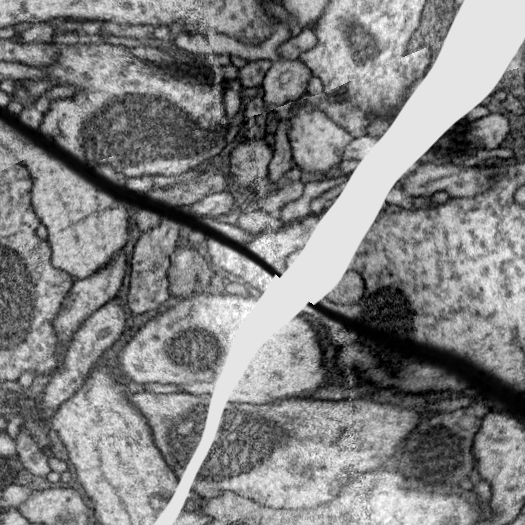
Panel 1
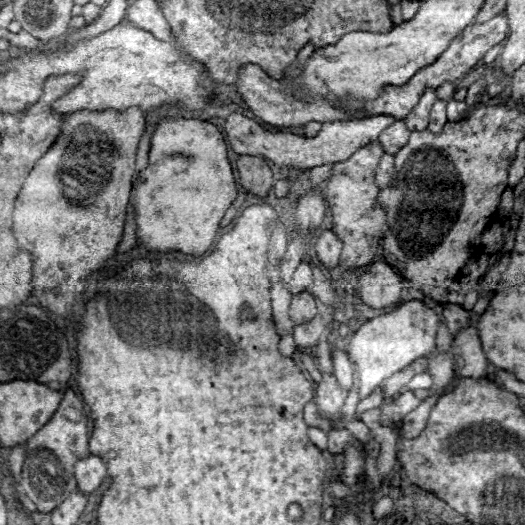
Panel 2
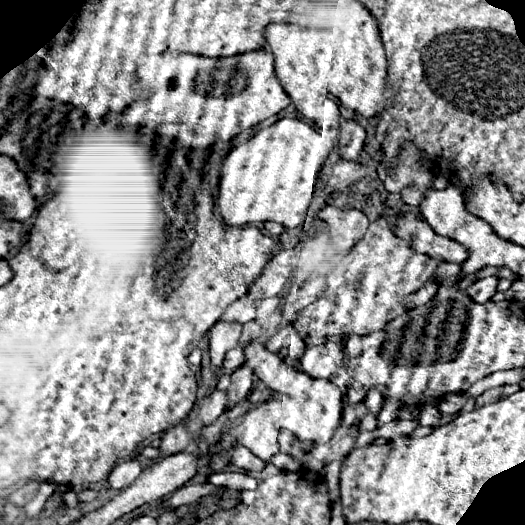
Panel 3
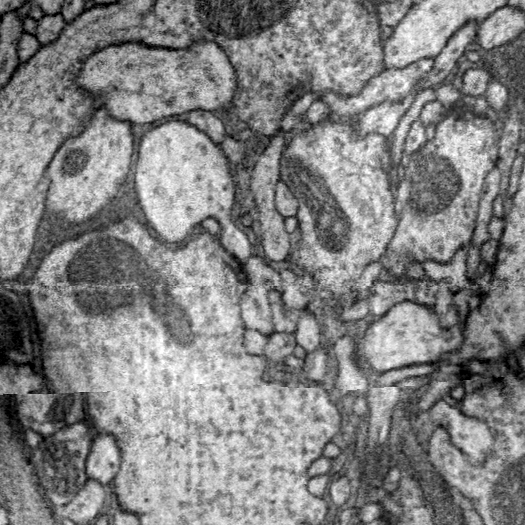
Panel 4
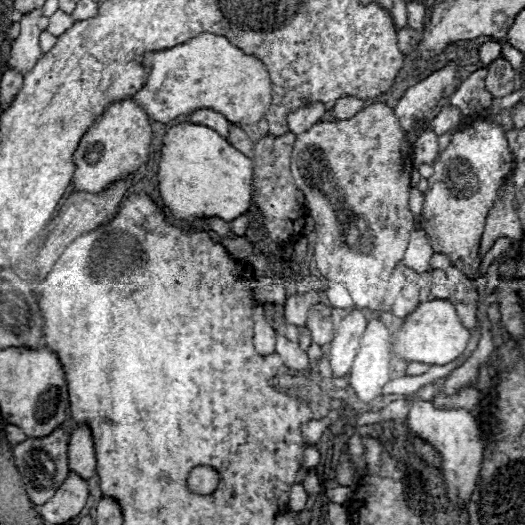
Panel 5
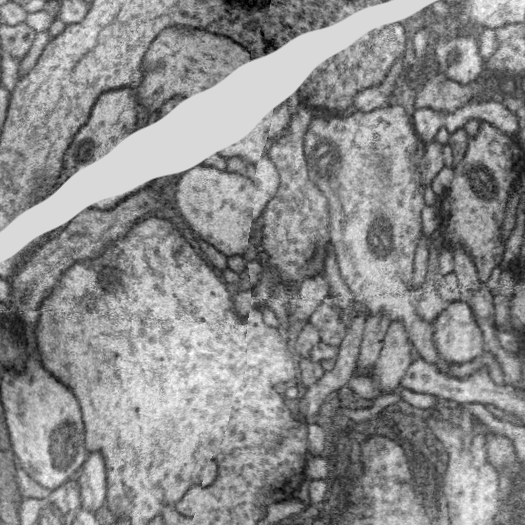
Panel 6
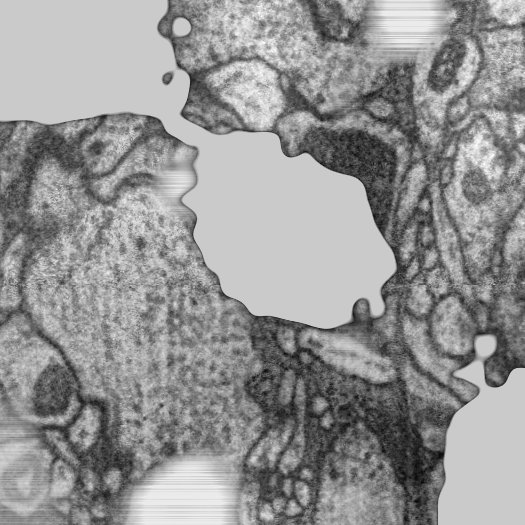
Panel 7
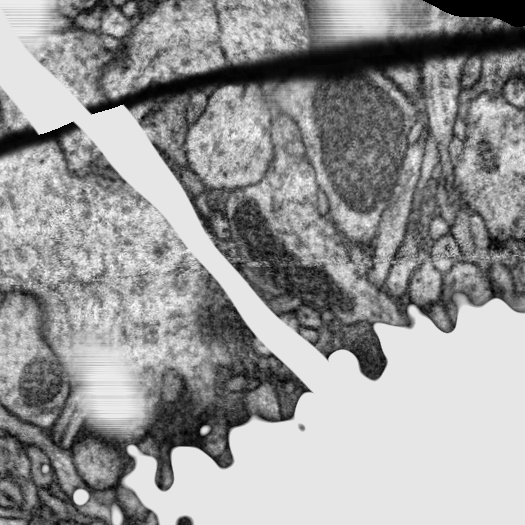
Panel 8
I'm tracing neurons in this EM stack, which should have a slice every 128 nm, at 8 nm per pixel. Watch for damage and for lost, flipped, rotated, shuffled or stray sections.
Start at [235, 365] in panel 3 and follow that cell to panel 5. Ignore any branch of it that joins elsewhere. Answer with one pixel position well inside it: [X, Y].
[295, 359]

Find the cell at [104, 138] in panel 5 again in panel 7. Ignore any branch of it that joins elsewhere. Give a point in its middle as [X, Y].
[126, 119]

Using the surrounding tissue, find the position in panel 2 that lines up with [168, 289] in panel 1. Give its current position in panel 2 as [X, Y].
[239, 155]

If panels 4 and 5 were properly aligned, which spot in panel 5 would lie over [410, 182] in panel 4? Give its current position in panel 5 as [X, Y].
[427, 181]

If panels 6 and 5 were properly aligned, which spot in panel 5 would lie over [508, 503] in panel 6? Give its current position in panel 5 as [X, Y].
[495, 498]

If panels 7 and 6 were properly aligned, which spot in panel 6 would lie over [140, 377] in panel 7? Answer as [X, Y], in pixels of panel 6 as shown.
[146, 408]

